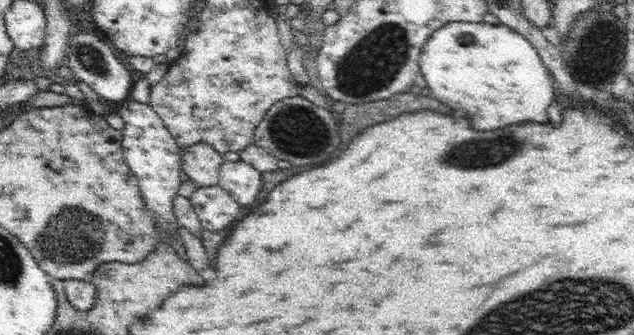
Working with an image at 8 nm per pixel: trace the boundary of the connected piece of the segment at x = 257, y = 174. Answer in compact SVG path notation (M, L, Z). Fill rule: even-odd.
M242 159L237 162L224 160L220 166L218 183L242 207L256 200L262 186L261 172Z

